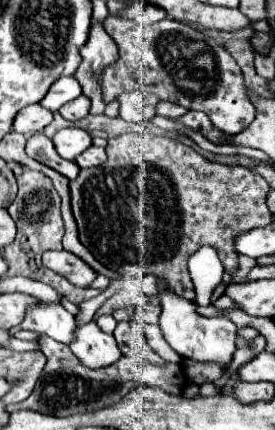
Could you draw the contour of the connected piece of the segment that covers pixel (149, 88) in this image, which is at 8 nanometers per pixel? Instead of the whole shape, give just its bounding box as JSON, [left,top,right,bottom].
[102,16,254,134]

